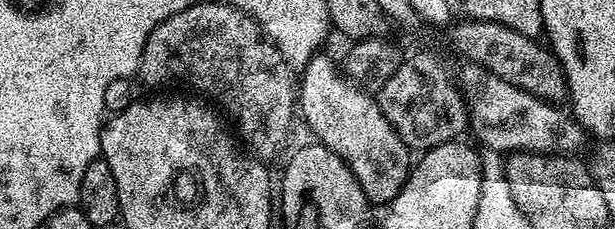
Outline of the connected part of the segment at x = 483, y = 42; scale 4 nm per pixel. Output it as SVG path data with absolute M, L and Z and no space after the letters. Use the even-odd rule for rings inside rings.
M464 19L450 23L447 31L450 42L467 56L468 61L484 65L489 72L511 82L511 86L519 86L541 100L561 102L561 99L566 99L569 82L565 78L565 68L552 47L541 45L540 39L519 34L519 30L511 30L511 26L503 26L499 22Z

